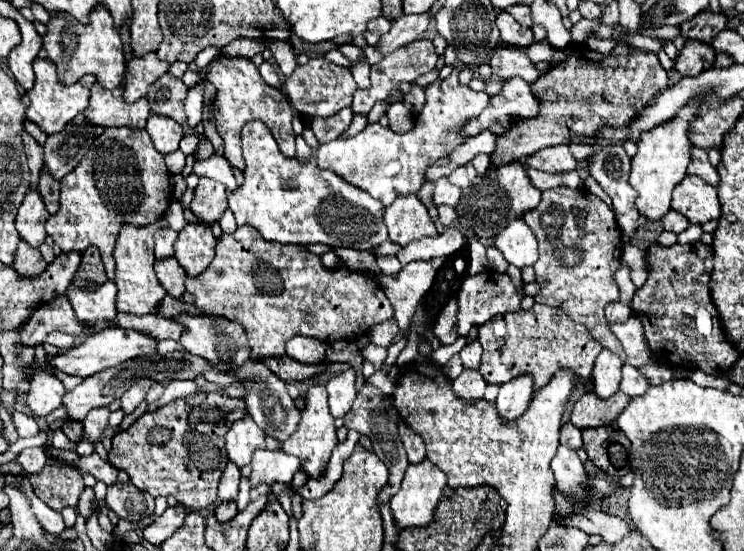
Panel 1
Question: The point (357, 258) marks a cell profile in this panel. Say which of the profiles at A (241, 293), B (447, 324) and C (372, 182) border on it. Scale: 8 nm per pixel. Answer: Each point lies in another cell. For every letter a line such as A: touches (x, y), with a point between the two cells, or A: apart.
A: touches (358, 270)
B: apart
C: apart

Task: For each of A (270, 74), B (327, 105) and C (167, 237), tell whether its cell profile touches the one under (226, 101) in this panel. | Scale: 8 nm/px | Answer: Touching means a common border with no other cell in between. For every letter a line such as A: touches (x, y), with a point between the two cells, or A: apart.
A: touches (265, 80)
B: touches (287, 99)
C: apart

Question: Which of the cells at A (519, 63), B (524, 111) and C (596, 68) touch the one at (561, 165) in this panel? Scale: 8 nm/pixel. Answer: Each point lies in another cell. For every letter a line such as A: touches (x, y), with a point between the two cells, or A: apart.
A: apart
B: apart
C: touches (546, 147)

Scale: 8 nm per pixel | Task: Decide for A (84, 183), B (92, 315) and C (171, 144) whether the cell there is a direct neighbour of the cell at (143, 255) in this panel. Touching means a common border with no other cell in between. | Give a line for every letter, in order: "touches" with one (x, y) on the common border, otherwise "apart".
A: touches (117, 238)
B: touches (116, 295)
C: apart

